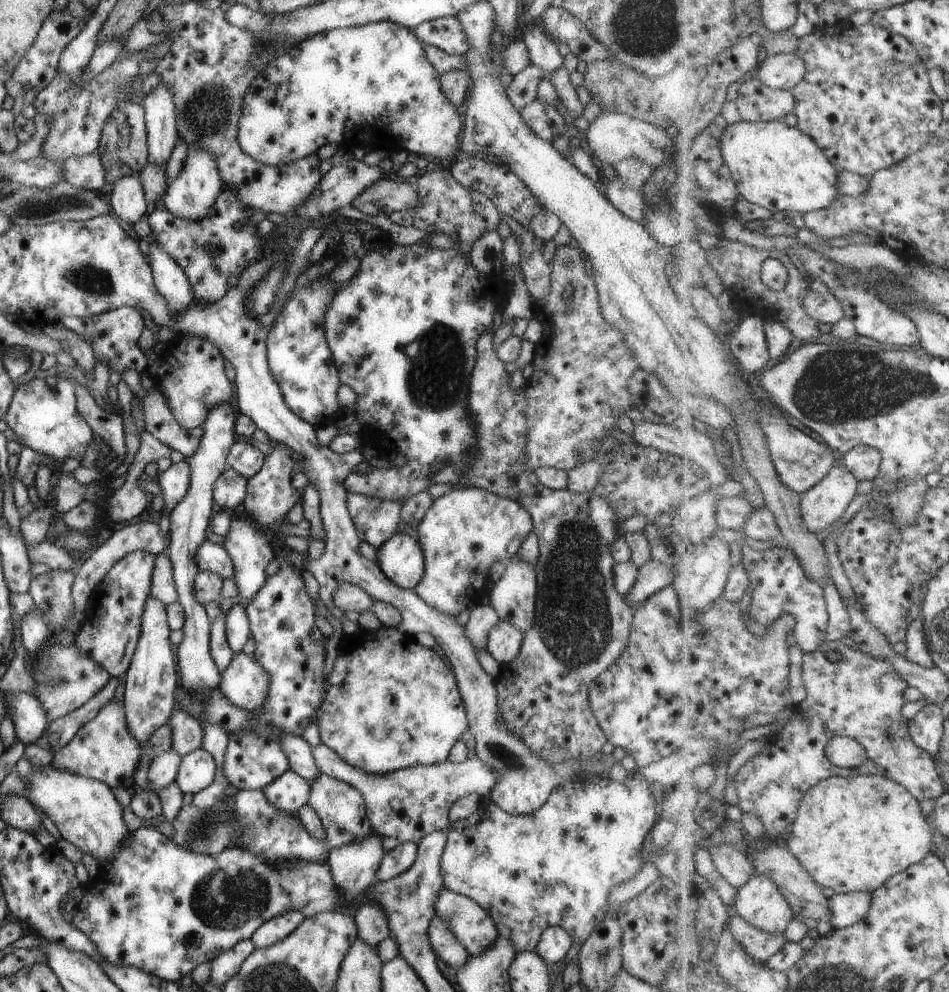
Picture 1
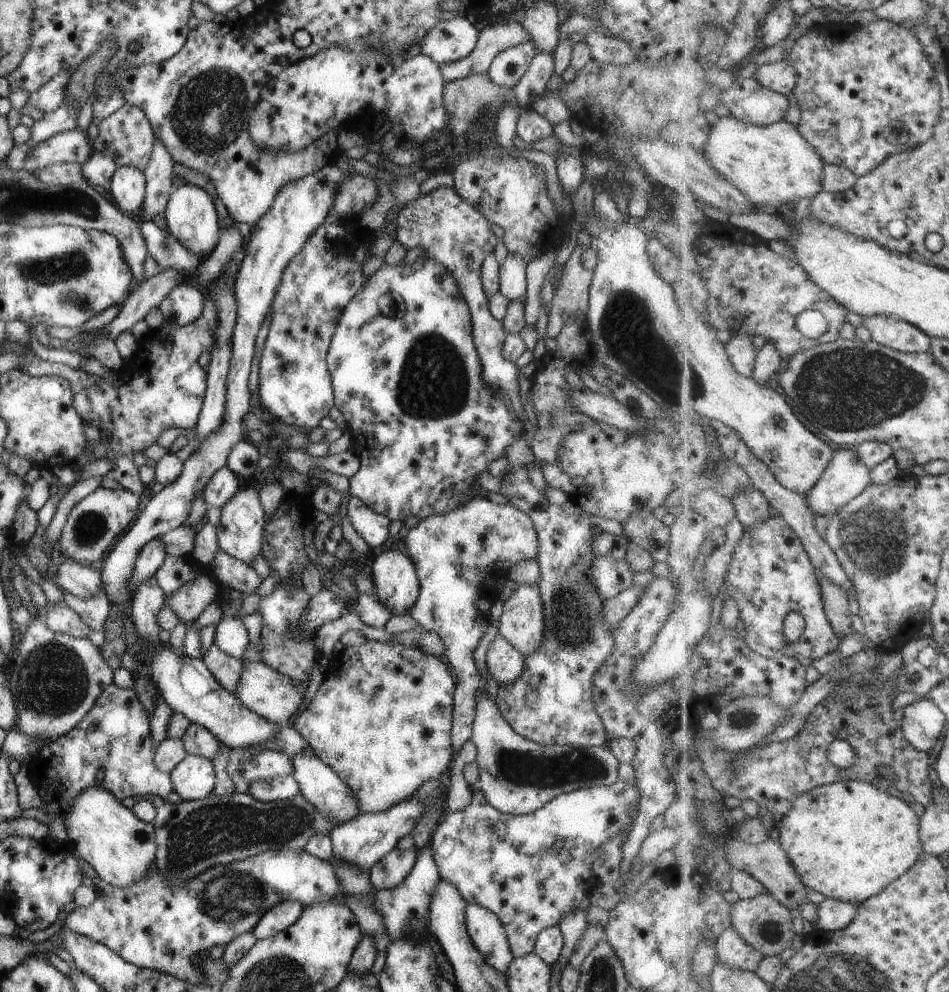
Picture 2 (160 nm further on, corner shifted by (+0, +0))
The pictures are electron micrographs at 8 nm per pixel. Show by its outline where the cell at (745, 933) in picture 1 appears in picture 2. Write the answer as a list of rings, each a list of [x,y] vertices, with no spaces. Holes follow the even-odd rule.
[[[735,926],[727,928],[716,942],[716,960],[725,966],[735,966],[739,970],[757,973],[764,960],[763,952],[759,952],[739,932]]]

